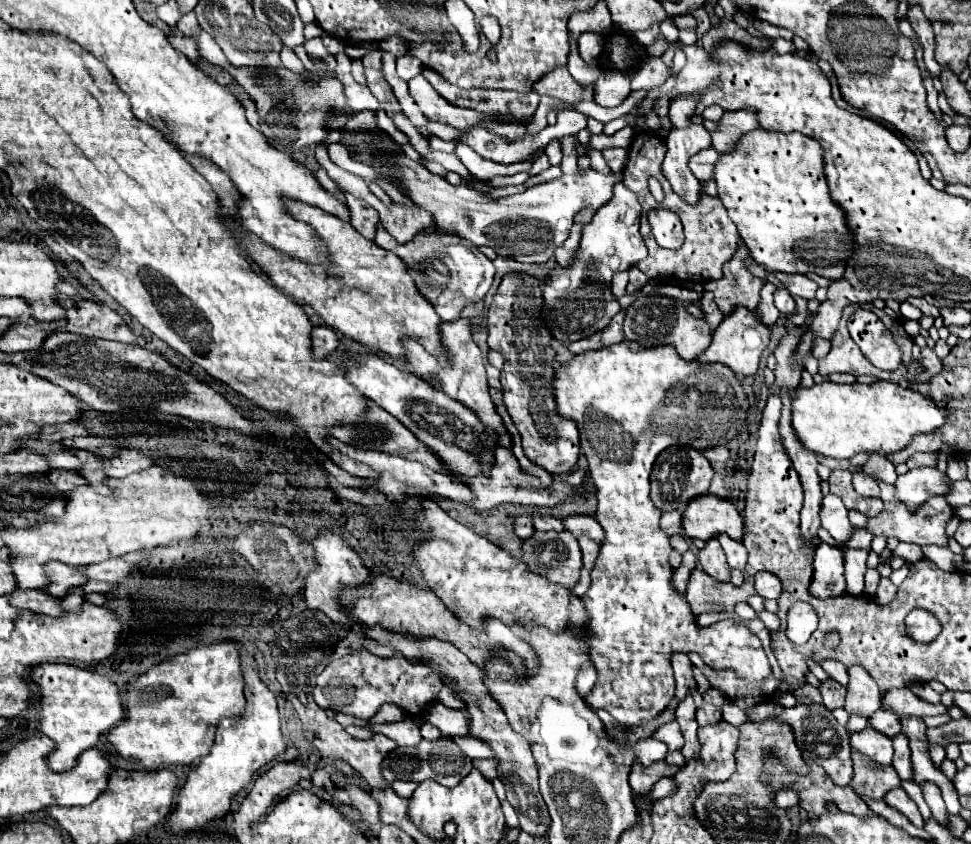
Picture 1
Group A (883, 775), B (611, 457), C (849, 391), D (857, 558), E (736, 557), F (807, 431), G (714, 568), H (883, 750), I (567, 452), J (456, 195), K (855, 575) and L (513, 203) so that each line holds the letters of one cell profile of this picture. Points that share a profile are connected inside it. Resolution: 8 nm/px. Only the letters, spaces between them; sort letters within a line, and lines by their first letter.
A
B
C F
D K
E
G
H
I
J L

